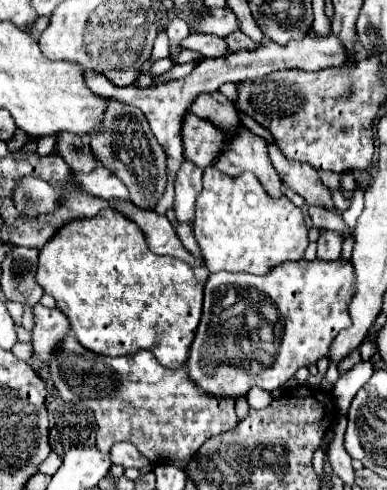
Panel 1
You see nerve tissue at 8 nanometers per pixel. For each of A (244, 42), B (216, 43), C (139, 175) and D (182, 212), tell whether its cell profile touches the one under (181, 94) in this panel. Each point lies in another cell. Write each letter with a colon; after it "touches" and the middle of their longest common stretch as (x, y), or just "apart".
A: touches (245, 49)
B: touches (217, 56)
C: touches (153, 136)
D: touches (174, 182)

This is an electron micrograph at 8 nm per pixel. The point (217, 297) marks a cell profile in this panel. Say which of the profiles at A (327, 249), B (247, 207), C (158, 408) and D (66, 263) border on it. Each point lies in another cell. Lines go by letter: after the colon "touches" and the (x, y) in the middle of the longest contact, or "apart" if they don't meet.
A: touches (327, 260)
B: touches (257, 274)
C: touches (203, 389)
D: touches (197, 326)

